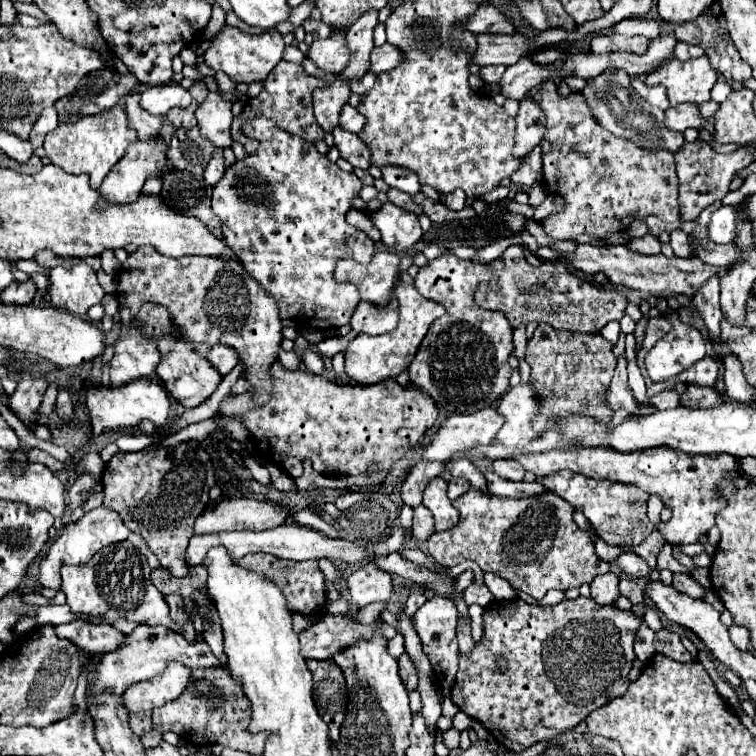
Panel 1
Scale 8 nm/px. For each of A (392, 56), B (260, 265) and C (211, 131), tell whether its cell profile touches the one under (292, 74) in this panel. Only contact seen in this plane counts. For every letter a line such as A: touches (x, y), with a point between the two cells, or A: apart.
A: apart
B: touches (277, 126)
C: touches (229, 130)

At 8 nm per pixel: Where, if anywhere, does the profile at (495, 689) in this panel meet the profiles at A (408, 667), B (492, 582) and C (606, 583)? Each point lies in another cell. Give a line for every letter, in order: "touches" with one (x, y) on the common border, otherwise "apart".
A: apart
B: touches (505, 599)
C: touches (600, 604)

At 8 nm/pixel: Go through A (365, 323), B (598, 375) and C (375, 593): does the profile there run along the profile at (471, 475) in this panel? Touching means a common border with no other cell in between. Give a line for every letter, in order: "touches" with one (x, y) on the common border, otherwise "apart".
A: apart
B: apart
C: apart

